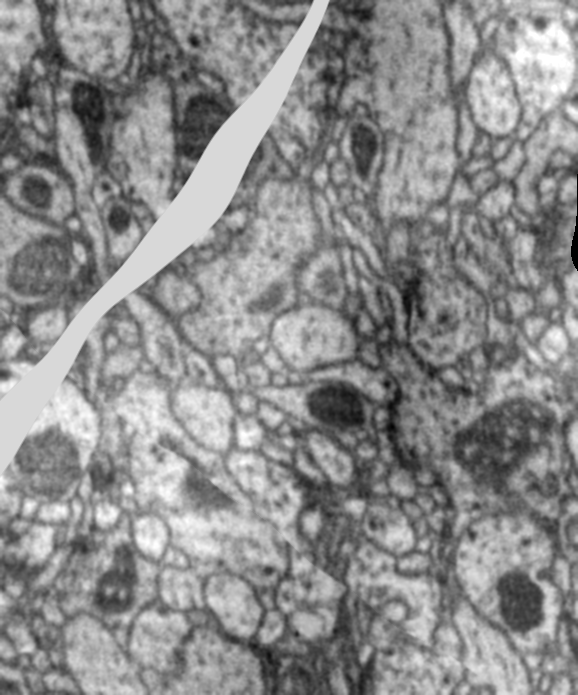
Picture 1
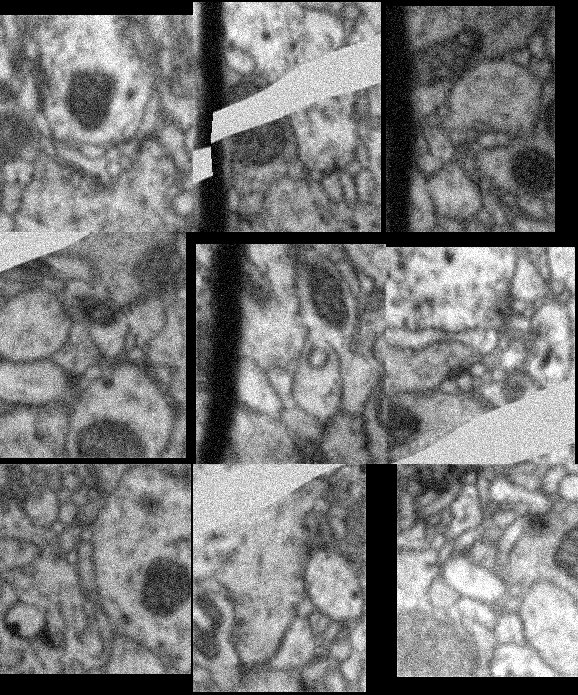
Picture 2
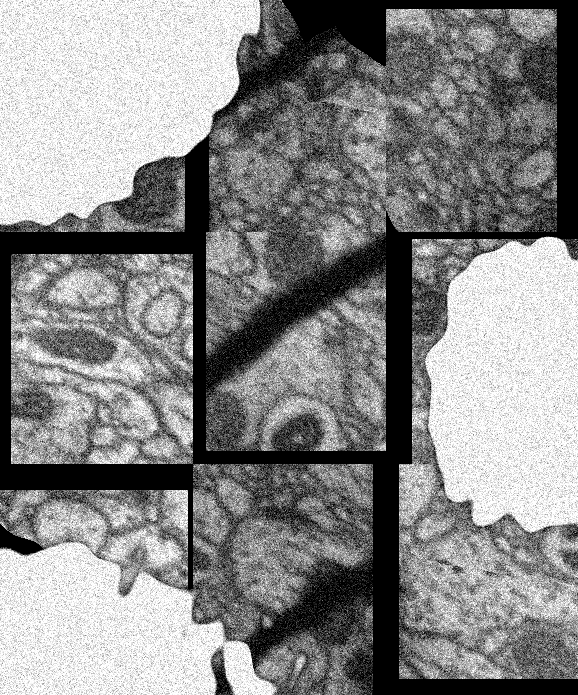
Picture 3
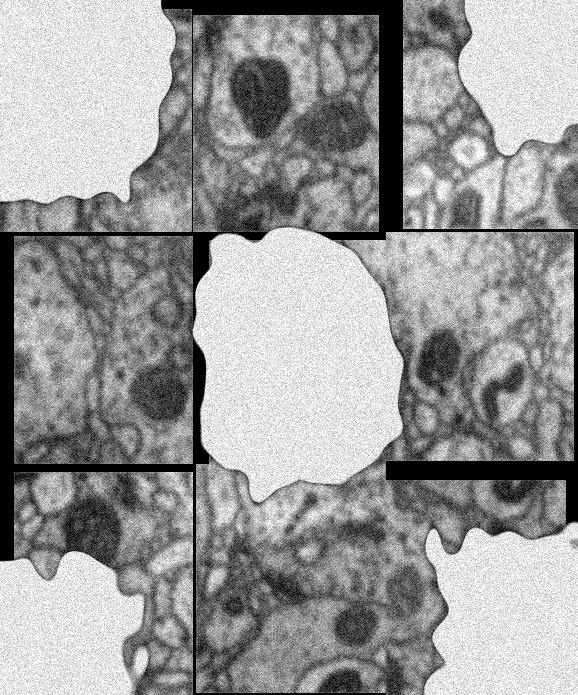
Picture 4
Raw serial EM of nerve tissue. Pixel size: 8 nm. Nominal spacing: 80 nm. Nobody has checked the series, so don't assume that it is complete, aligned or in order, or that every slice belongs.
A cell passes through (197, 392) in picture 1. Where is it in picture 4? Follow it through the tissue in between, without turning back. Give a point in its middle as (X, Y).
(524, 182)

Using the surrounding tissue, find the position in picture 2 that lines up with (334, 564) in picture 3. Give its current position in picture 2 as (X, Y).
(119, 71)

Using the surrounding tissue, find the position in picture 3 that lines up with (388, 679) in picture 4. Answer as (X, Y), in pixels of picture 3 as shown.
(131, 206)

